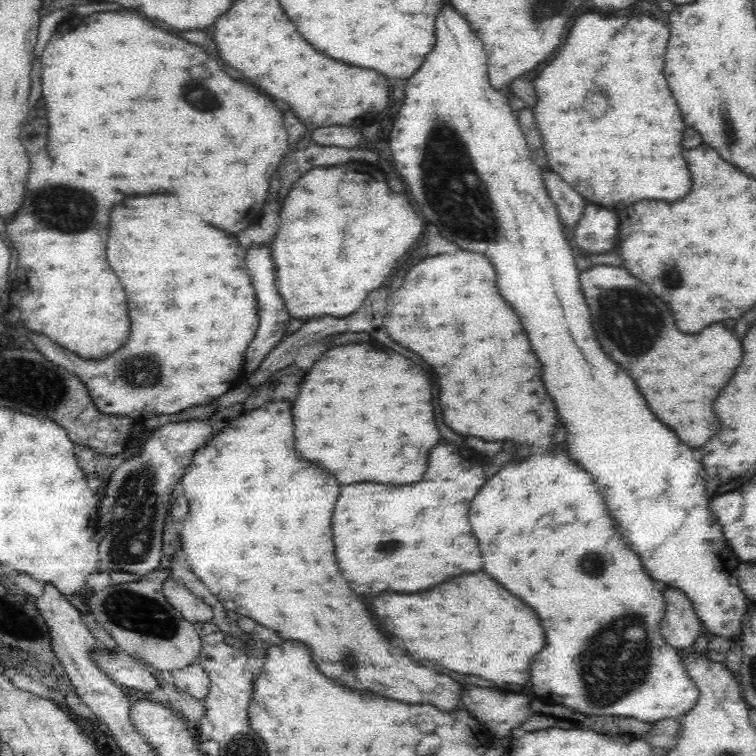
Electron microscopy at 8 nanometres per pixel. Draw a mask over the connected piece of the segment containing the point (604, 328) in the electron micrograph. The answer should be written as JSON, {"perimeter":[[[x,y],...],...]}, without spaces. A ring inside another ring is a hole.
{"perimeter":[[[593,266],[580,273],[580,284],[581,291],[584,292],[583,295],[586,296],[586,302],[590,306],[592,324],[600,344],[604,346],[606,354],[612,360],[616,360],[636,380],[652,412],[664,424],[668,424],[680,436],[680,440],[690,448],[700,448],[708,444],[708,436],[716,432],[716,416],[712,416],[712,400],[720,396],[720,388],[724,388],[724,384],[732,380],[742,360],[742,348],[740,342],[734,338],[734,334],[726,330],[722,324],[708,326],[696,334],[678,332],[670,308],[660,298],[656,298],[644,282],[636,280],[636,276],[626,272],[622,266]],[[634,336],[638,336],[642,344],[634,344]]]}

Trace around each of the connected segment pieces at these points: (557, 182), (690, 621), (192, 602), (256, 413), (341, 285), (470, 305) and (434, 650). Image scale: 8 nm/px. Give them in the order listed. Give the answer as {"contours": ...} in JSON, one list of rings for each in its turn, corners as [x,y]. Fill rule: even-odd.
{"contours":[[[[544,170],[544,184],[552,202],[556,204],[564,228],[574,228],[586,208],[584,198],[574,192],[568,184],[564,184],[564,180],[560,180],[560,176],[556,176],[556,172],[552,170]]],[[[666,587],[662,590],[665,614],[660,623],[660,632],[663,639],[678,652],[694,646],[704,628],[695,615],[693,603],[679,589]]],[[[170,574],[164,580],[163,594],[174,608],[184,615],[188,622],[194,624],[210,624],[212,609],[200,597],[196,597],[186,584],[174,580]]],[[[272,400],[264,406],[250,409],[250,412],[242,411],[232,420],[228,420],[228,428],[224,428],[222,432],[214,435],[208,444],[196,452],[179,487],[179,492],[186,496],[189,502],[190,511],[188,518],[184,520],[184,532],[180,533],[180,538],[184,539],[184,543],[186,543],[183,550],[186,551],[186,560],[191,572],[200,578],[201,582],[204,582],[211,594],[214,594],[222,602],[225,609],[233,610],[239,616],[250,616],[256,623],[280,632],[280,636],[286,640],[306,642],[314,650],[314,654],[316,654],[314,662],[320,666],[320,670],[324,674],[328,674],[336,680],[342,680],[348,686],[358,686],[358,688],[380,686],[380,688],[374,688],[372,692],[378,692],[382,696],[396,698],[402,702],[432,702],[442,710],[454,710],[458,706],[458,684],[444,674],[438,674],[430,668],[416,666],[414,660],[406,652],[394,648],[390,644],[390,640],[386,640],[382,636],[382,632],[376,628],[368,608],[358,600],[358,596],[350,590],[348,582],[340,576],[340,568],[338,568],[336,556],[334,556],[332,524],[330,524],[334,504],[336,504],[338,494],[340,494],[340,484],[336,484],[336,480],[332,480],[332,476],[328,476],[328,472],[320,472],[320,468],[312,468],[312,464],[300,464],[300,460],[296,460],[294,432],[292,430],[294,430],[294,426],[292,426],[292,402],[290,400]],[[222,450],[224,450],[224,474],[222,474],[222,456],[220,456],[218,464],[212,464],[214,454],[222,454]]],[[[358,160],[312,168],[294,183],[282,201],[280,228],[274,234],[272,252],[278,274],[276,284],[286,306],[290,306],[291,318],[344,318],[356,312],[368,292],[386,282],[386,276],[422,234],[422,222],[410,202],[404,200],[406,196],[392,192],[385,177],[371,177],[372,173],[380,176],[380,167]],[[356,180],[369,180],[370,184],[348,184]],[[340,202],[350,206],[346,218]]],[[[462,252],[462,270],[460,254],[458,258],[450,254],[426,258],[406,276],[402,288],[396,290],[394,296],[388,296],[386,304],[384,326],[392,340],[410,348],[436,368],[440,378],[442,416],[454,432],[474,434],[488,442],[512,440],[530,446],[550,444],[552,434],[560,426],[560,416],[556,416],[556,406],[544,388],[542,364],[538,362],[518,316],[502,300],[496,286],[496,270],[486,256]]],[[[478,572],[470,576],[458,576],[446,584],[440,584],[432,590],[422,590],[414,594],[402,592],[380,592],[380,596],[372,602],[376,616],[384,624],[384,628],[404,642],[406,652],[414,656],[414,660],[434,660],[442,668],[454,670],[458,674],[480,676],[484,680],[494,682],[500,688],[528,688],[528,664],[532,664],[532,656],[544,648],[544,628],[540,626],[540,618],[532,608],[528,608],[520,598],[512,596],[506,588],[500,588],[488,574]]]]}

